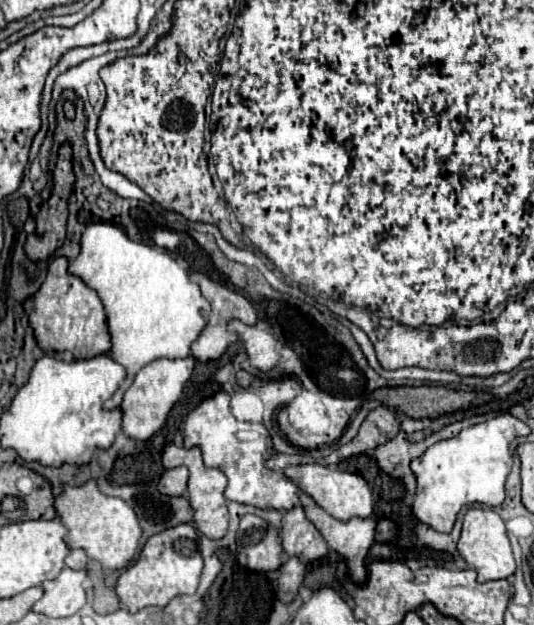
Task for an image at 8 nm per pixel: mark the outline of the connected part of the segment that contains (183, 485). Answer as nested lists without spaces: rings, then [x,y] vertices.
[[[185,467],[167,469],[159,479],[159,493],[169,495],[169,497],[183,495],[187,489],[187,475],[189,475],[189,471]]]

